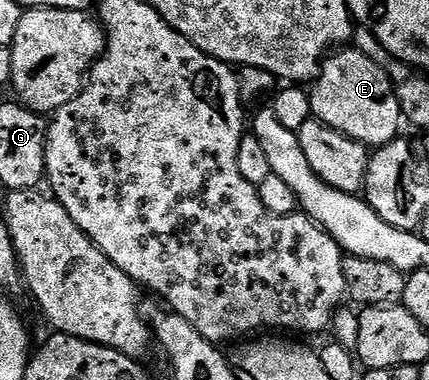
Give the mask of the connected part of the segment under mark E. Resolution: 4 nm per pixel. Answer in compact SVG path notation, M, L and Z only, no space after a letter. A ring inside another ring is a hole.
M338 48L327 54L322 60L322 68L318 72L318 77L314 79L308 93L311 115L328 128L335 130L336 133L342 133L344 136L356 140L361 146L377 148L388 144L393 138L397 138L403 133L404 119L396 83L380 64L368 59L363 52L355 48Z

